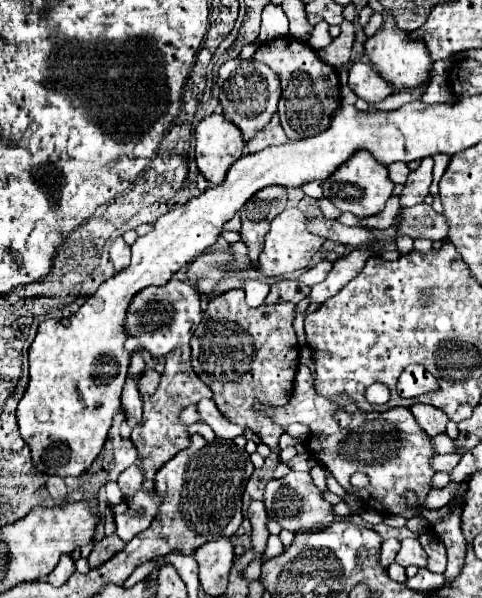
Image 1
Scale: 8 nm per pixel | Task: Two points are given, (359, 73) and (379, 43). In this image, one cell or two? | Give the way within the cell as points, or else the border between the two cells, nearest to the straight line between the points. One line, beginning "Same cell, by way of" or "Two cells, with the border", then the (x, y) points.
Two cells, with the border (368, 61), (391, 86), (393, 93)

